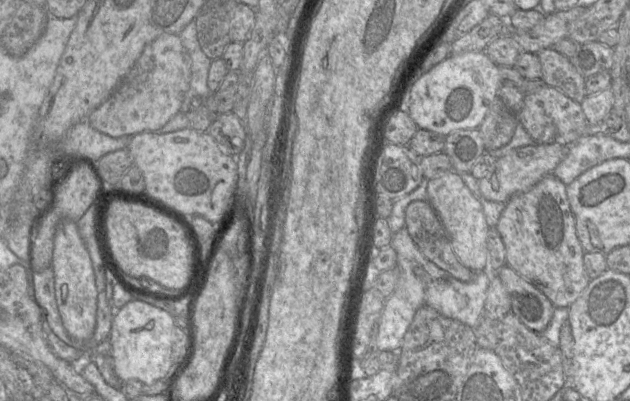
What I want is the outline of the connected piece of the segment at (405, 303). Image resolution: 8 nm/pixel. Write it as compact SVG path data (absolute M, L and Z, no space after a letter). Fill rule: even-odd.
M424 178L420 185L411 193L394 201L391 215L388 217L388 223L392 235L390 246L397 253L397 268L399 270L399 279L392 295L385 300L385 305L379 319L378 335L376 345L378 350L393 351L401 348L403 338L408 327L413 321L417 310L423 305L434 308L444 317L460 321L475 329L484 313L484 305L487 296L487 290L491 281L491 271L481 271L476 273L470 282L462 282L454 278L448 272L436 266L429 261L419 250L412 240L405 225L405 211L407 206L416 200L428 199L427 186L429 179ZM422 266L424 275L416 275L414 267ZM457 296L466 296L467 306L460 308L457 303Z

